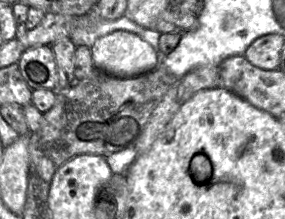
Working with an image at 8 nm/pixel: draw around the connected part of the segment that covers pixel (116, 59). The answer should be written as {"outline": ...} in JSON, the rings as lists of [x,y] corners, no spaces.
{"outline":[[[125,30],[111,32],[95,41],[91,55],[96,70],[115,77],[135,77],[157,68],[153,47]]]}

